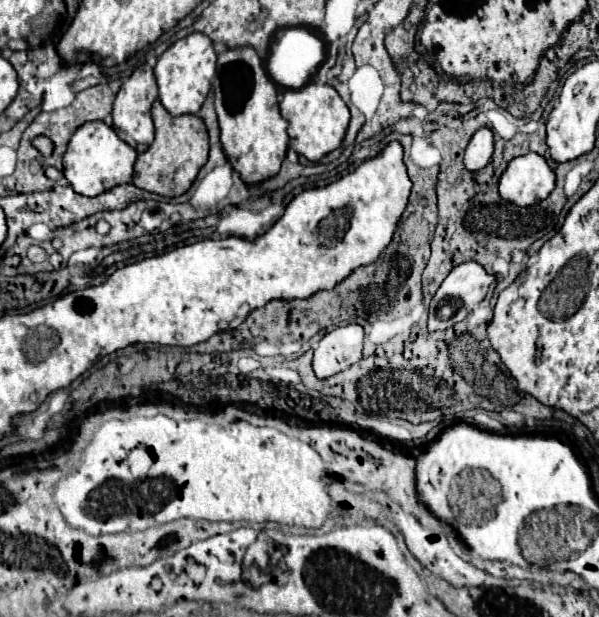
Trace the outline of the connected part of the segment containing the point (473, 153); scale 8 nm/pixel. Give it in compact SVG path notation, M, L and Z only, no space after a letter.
M480 128L472 136L472 140L466 148L464 164L470 172L476 172L490 162L492 154L494 154L494 132L490 128Z

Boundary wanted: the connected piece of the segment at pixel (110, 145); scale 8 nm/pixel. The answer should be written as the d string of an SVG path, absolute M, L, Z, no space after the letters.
M100 120L86 122L72 134L68 142L68 150L64 154L64 176L72 184L74 192L82 196L98 196L118 184L130 182L136 158L138 152L124 142L112 126L106 126Z

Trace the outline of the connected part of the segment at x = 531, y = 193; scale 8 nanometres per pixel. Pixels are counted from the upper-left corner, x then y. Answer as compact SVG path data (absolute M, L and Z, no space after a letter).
M528 152L508 164L500 178L498 190L504 200L510 200L518 206L530 206L548 198L554 186L556 174L546 158L536 152Z

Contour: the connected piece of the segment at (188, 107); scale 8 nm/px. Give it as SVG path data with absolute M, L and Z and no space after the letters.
M194 32L182 40L174 42L158 58L158 64L154 68L154 74L158 80L158 94L160 94L160 102L172 116L196 114L202 108L202 104L210 92L210 78L216 74L216 60L218 60L218 56L216 56L214 44L202 32Z

